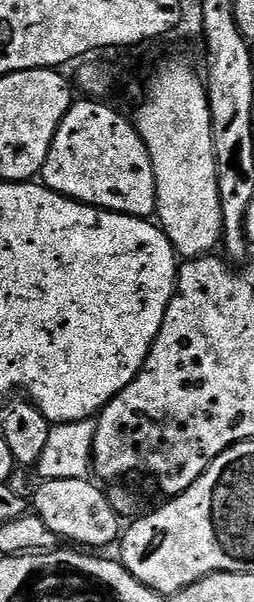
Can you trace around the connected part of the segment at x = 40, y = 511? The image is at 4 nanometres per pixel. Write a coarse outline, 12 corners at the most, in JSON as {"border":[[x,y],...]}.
{"border":[[87,478],[38,483],[33,510],[79,548],[120,541],[121,517]]}

